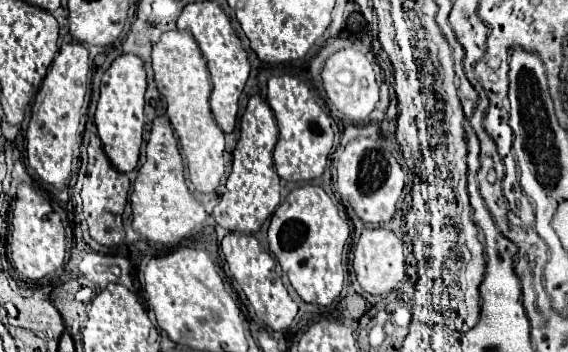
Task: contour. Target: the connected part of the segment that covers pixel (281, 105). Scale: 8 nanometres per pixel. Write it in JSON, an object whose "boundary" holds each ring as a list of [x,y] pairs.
{"boundary":[[[282,75],[270,77],[268,81],[268,105],[272,107],[278,125],[278,143],[274,149],[276,171],[286,181],[308,181],[324,173],[328,155],[334,145],[332,119],[326,109],[322,109],[312,97],[310,89],[296,77]]]}

